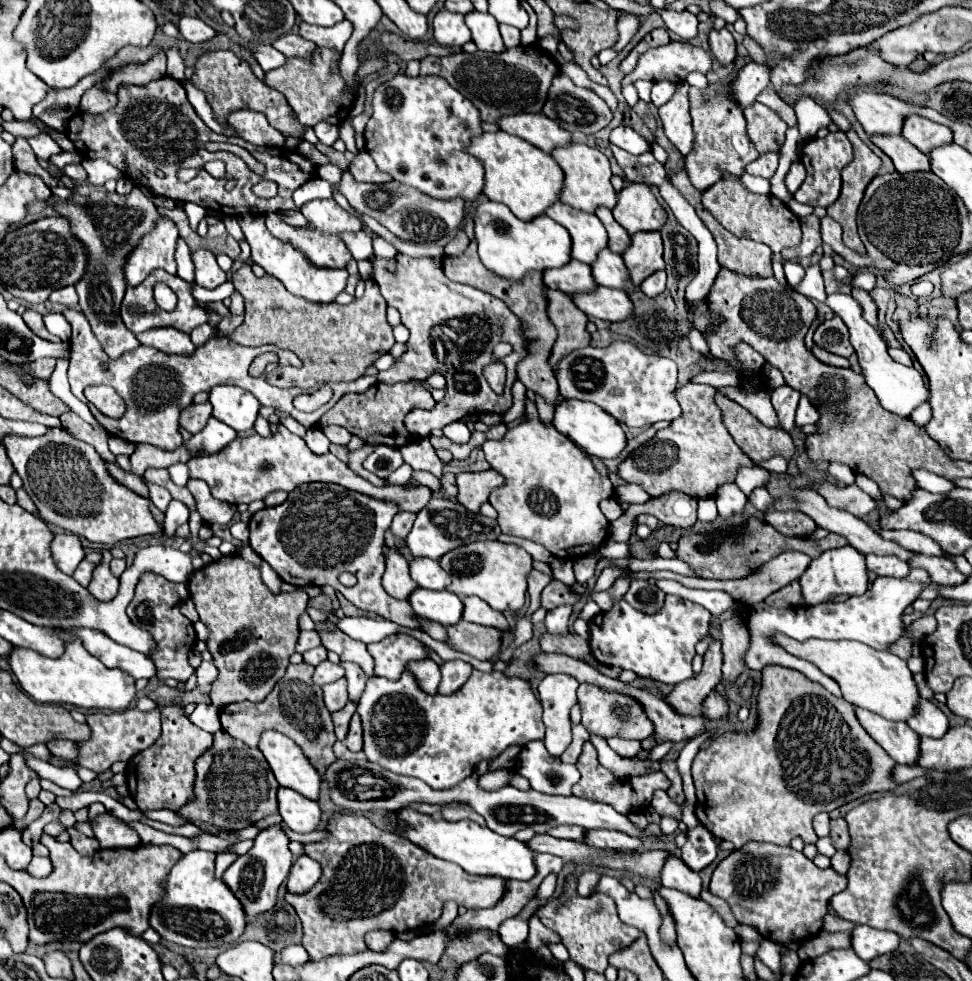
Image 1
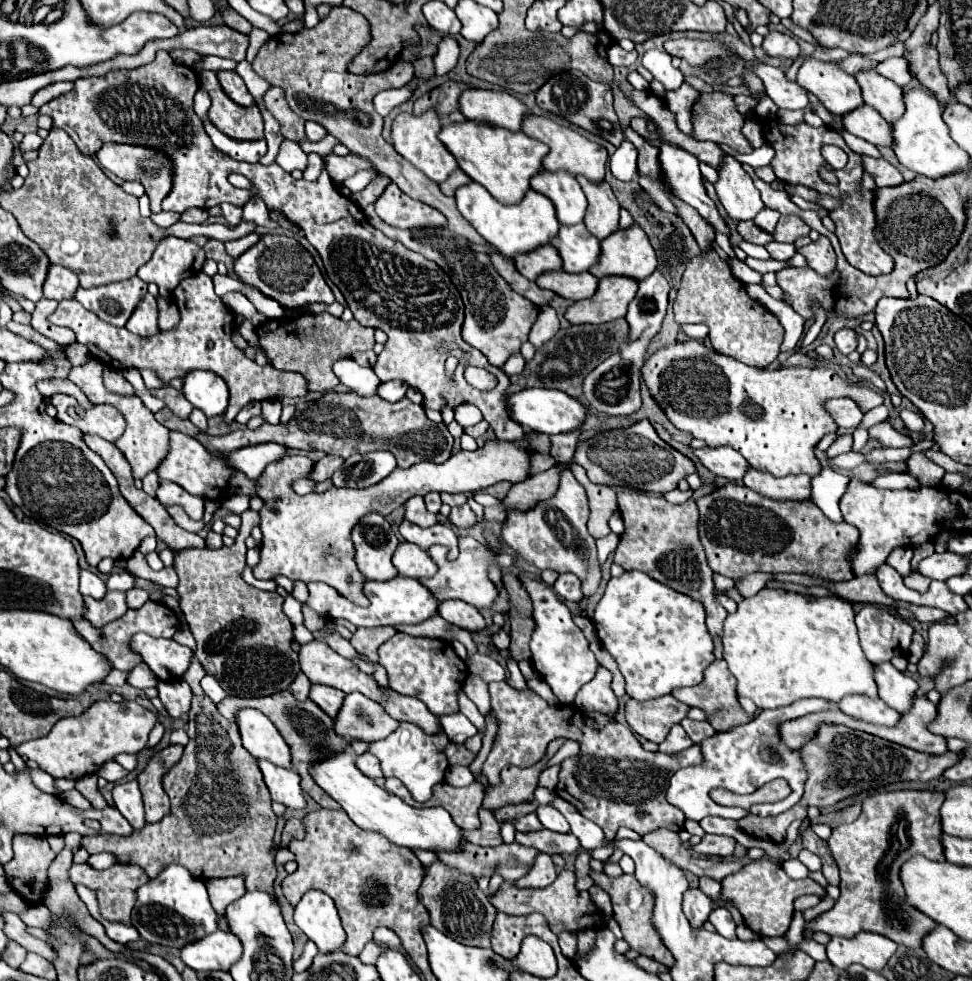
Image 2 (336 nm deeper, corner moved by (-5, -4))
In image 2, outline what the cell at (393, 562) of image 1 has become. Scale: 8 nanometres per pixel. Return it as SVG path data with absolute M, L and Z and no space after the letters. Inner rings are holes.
M365 514L353 528L353 546L359 572L367 580L391 580L397 570L391 564L399 540L381 514Z

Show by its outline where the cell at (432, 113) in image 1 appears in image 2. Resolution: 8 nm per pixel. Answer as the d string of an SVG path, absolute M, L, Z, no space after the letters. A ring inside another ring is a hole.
M431 108L427 114L421 114L421 116L413 116L413 114L405 114L405 112L399 114L397 120L393 122L393 132L391 132L395 150L433 182L443 182L443 180L447 180L447 176L453 170L457 170L457 162L449 154L449 150L443 148L441 140L437 140L437 132L441 130L441 126L443 126L443 122L437 118L435 110Z

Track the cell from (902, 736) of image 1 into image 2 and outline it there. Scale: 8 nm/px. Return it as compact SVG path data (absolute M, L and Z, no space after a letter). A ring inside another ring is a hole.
M849 694L839 702L839 710L857 718L865 720L871 724L881 724L881 726L893 726L899 720L899 712L887 706L881 698L869 698L861 694Z

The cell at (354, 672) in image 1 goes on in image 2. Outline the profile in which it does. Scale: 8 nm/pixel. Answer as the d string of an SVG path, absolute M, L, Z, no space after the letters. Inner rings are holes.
M359 692L345 696L333 722L337 736L345 738L349 744L353 740L363 740L369 744L383 740L399 726L399 722L393 720L381 704L369 700L367 696L361 696Z

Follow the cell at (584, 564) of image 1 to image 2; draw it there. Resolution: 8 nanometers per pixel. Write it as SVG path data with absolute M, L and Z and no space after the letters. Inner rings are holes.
M559 574L557 582L553 584L553 590L563 598L563 600L571 600L571 602L579 602L581 596L581 582L577 580L577 576L573 574Z

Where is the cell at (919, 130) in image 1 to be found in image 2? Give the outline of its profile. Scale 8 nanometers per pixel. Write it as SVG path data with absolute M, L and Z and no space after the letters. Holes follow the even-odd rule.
M859 70L853 74L853 78L861 88L863 102L873 106L887 122L897 120L897 116L901 116L901 112L905 110L903 90L895 82L883 78L875 70Z

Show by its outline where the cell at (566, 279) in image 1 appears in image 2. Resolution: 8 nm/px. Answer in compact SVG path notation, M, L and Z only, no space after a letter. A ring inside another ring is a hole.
M551 244L539 246L539 248L535 248L533 252L527 252L527 254L515 256L513 260L515 260L517 270L519 270L525 278L529 278L529 280L535 280L541 272L561 270L559 252L557 252Z

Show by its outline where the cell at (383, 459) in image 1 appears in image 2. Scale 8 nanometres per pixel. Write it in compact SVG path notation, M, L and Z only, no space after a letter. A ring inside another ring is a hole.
M385 450L353 454L337 472L333 472L331 484L335 488L367 488L387 478L395 470L395 466L397 462L393 454Z

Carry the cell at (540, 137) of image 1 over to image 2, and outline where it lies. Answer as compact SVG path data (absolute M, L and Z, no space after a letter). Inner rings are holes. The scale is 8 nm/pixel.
M463 90L459 110L467 120L485 120L495 126L519 132L527 106L513 94L501 90Z

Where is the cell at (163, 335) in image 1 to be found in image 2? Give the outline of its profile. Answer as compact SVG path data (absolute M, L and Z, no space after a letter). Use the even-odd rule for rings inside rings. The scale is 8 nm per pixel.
M147 294L139 300L139 304L133 310L133 316L125 324L125 328L131 330L133 334L139 334L139 336L151 336L151 334L159 332L159 328L157 328L157 302L151 294Z

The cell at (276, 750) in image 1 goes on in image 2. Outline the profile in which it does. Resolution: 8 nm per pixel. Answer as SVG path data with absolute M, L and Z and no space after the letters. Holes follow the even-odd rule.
M241 708L235 714L243 746L255 758L265 758L277 766L291 768L291 750L279 730L263 712Z

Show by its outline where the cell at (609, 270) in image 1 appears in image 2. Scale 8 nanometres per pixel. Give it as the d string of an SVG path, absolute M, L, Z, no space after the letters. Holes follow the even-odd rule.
M585 224L561 226L551 244L557 248L565 272L589 270L601 252L599 240L587 232Z

